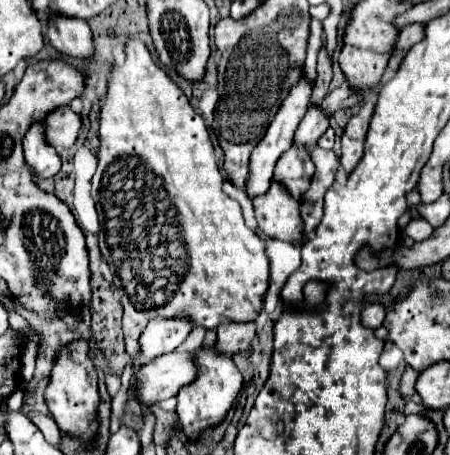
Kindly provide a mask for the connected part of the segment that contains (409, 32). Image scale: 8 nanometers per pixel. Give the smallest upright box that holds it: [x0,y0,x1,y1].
[389,25,423,71]

